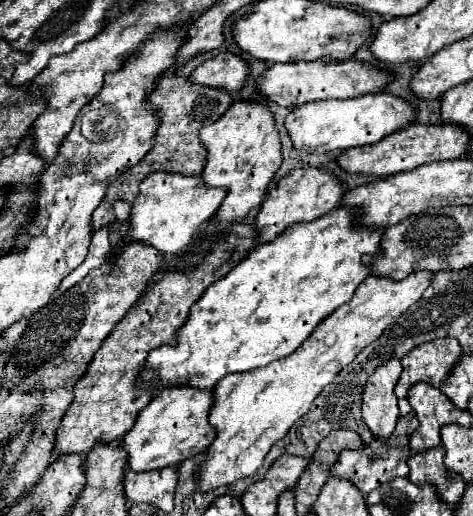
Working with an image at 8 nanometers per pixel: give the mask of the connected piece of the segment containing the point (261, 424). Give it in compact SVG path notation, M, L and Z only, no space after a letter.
M419 271L417 276L407 276L405 280L377 280L369 276L363 280L355 296L341 304L333 316L327 316L317 324L317 332L285 360L267 364L265 368L255 368L253 372L239 372L221 378L215 386L215 404L209 422L217 430L217 438L207 450L207 460L197 472L197 484L201 490L213 490L219 486L229 486L235 480L253 476L271 446L281 440L295 420L309 412L313 400L353 358L381 336L381 332L397 320L411 304L415 304L425 288L430 286L436 275L429 271Z

